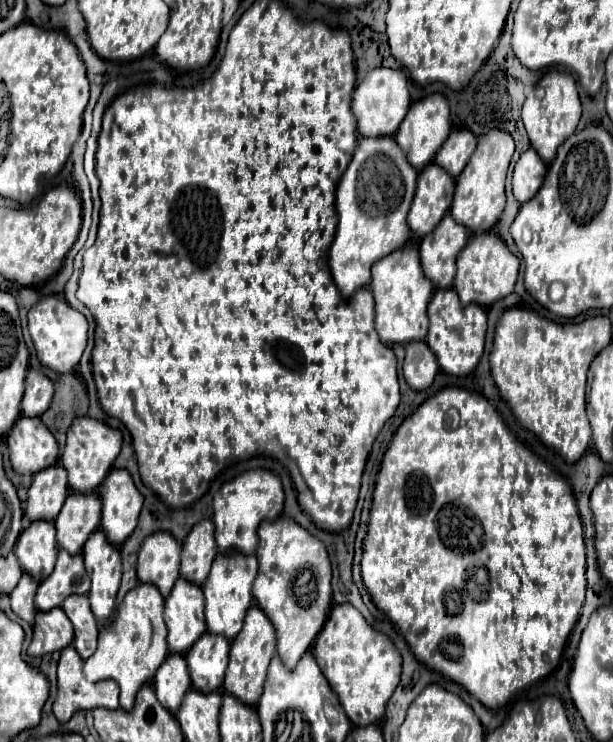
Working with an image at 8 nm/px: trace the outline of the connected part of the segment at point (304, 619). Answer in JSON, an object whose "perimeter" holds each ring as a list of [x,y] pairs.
{"perimeter":[[[290,517],[262,521],[258,525],[258,575],[254,581],[254,599],[274,623],[278,633],[278,655],[292,669],[314,643],[330,609],[330,559],[320,539],[310,535]]]}

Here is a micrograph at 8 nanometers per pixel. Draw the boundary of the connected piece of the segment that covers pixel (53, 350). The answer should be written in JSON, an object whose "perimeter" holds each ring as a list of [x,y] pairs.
{"perimeter":[[[44,295],[28,311],[28,331],[32,335],[32,341],[34,341],[34,347],[36,347],[36,353],[42,365],[58,373],[74,371],[78,367],[78,361],[86,347],[88,321],[80,311],[70,307],[64,299],[60,299],[58,295]]]}

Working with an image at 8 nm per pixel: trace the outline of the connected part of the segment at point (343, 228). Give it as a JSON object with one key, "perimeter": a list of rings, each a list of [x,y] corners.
{"perimeter":[[[360,137],[354,159],[350,161],[346,173],[342,175],[336,191],[336,211],[338,211],[338,227],[334,235],[334,243],[330,247],[330,271],[334,275],[334,283],[338,291],[350,297],[358,287],[370,283],[370,267],[378,259],[390,255],[398,247],[402,247],[410,237],[410,227],[406,221],[414,187],[416,187],[418,171],[408,163],[404,151],[394,143],[394,137]]]}

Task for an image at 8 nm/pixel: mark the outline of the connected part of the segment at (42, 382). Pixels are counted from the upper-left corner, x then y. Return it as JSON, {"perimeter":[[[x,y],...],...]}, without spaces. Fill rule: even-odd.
{"perimeter":[[[30,369],[28,377],[26,377],[24,399],[22,399],[22,415],[40,417],[42,411],[46,411],[46,407],[50,407],[52,395],[54,395],[52,381],[42,371]]]}

